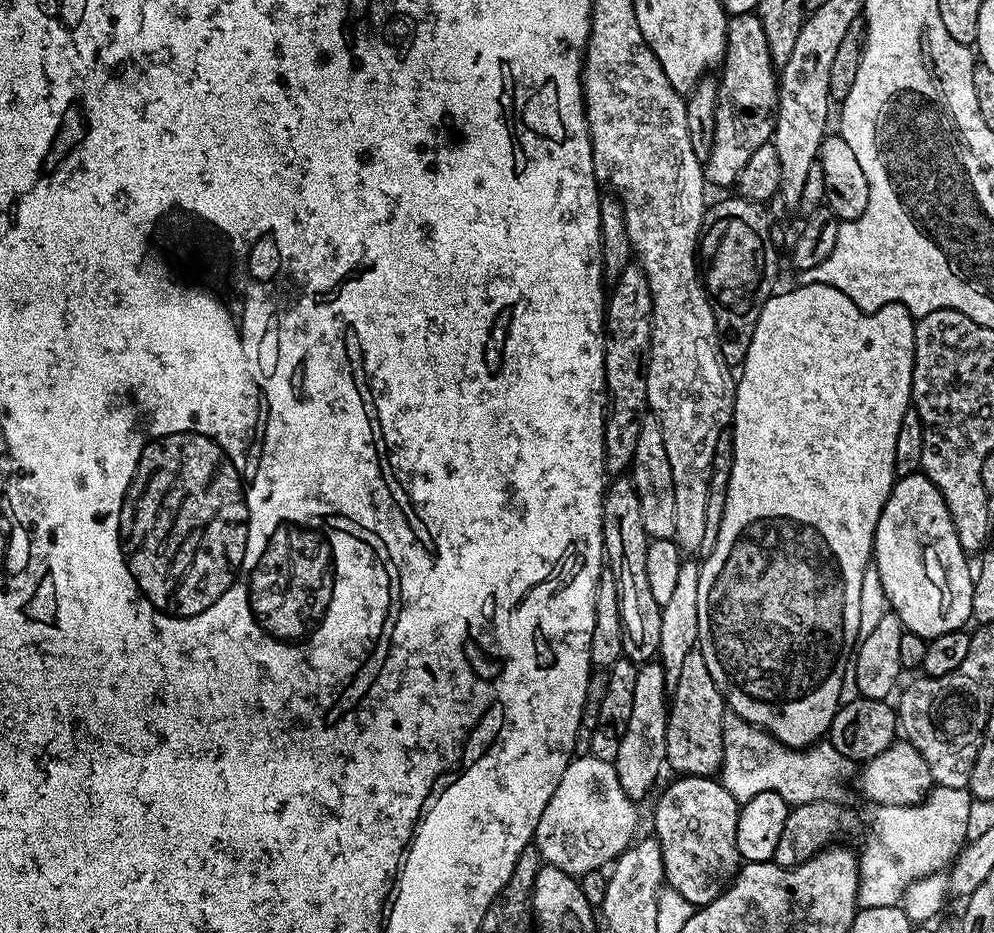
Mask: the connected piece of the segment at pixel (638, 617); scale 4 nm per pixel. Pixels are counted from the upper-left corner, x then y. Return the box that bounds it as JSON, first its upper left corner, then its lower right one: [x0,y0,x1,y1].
[604,475,662,666]

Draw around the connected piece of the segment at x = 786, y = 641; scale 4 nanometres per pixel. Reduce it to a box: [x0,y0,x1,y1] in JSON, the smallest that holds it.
[698,284,916,750]

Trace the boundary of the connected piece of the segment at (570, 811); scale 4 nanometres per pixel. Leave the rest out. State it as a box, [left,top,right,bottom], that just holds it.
[535,754,637,878]

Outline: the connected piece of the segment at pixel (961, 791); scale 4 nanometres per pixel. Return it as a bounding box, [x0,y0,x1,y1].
[856,787,974,908]

